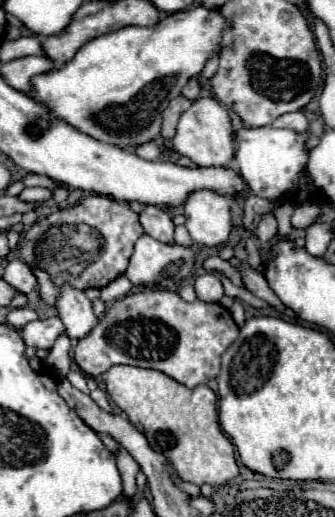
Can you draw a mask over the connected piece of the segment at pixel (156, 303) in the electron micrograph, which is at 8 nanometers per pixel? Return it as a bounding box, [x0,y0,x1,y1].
[74,290,238,388]

